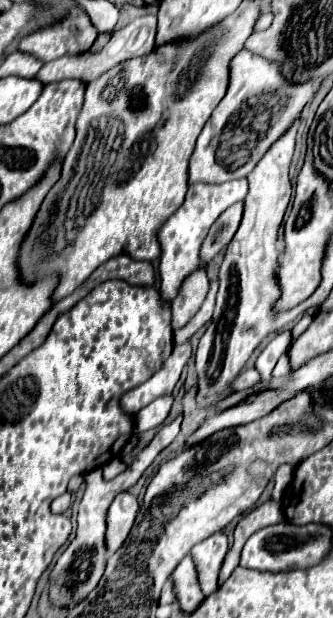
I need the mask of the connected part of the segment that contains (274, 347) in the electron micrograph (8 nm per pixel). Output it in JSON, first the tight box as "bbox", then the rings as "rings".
{"bbox":[256,330,292,384],"rings":[[[284,330],[284,332],[278,332],[278,336],[262,350],[262,354],[258,356],[256,360],[256,370],[260,372],[262,380],[268,384],[272,380],[272,370],[278,362],[278,358],[286,352],[288,344],[292,342],[292,332],[290,330]]]}

